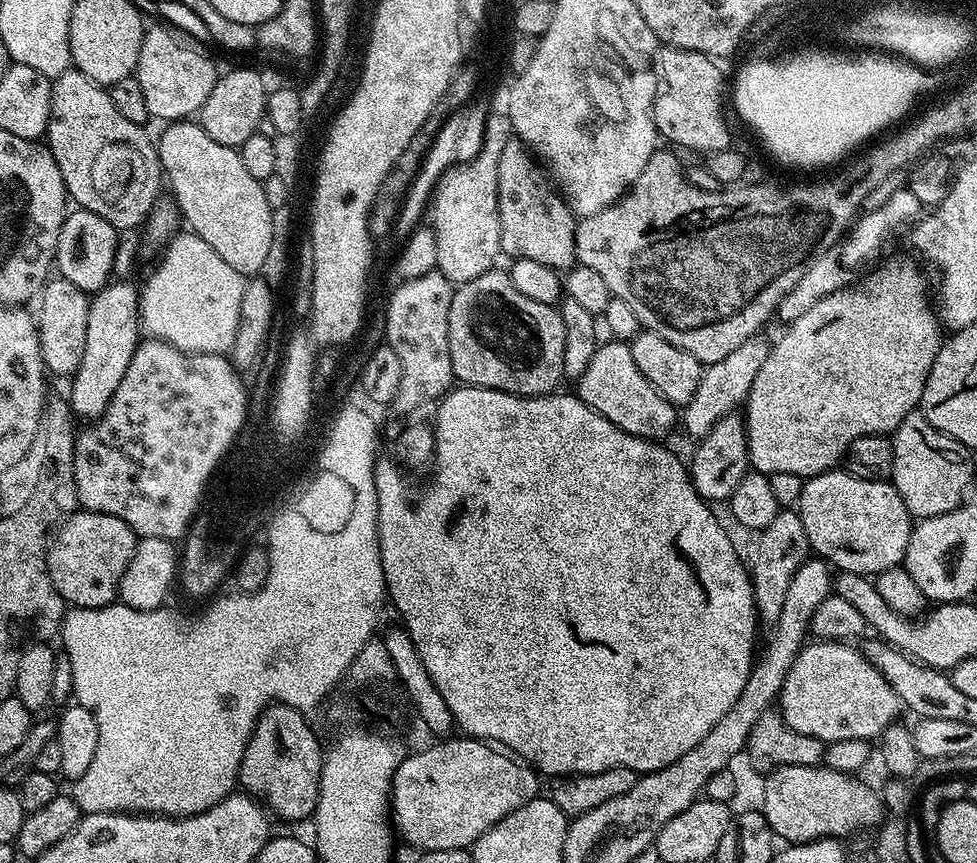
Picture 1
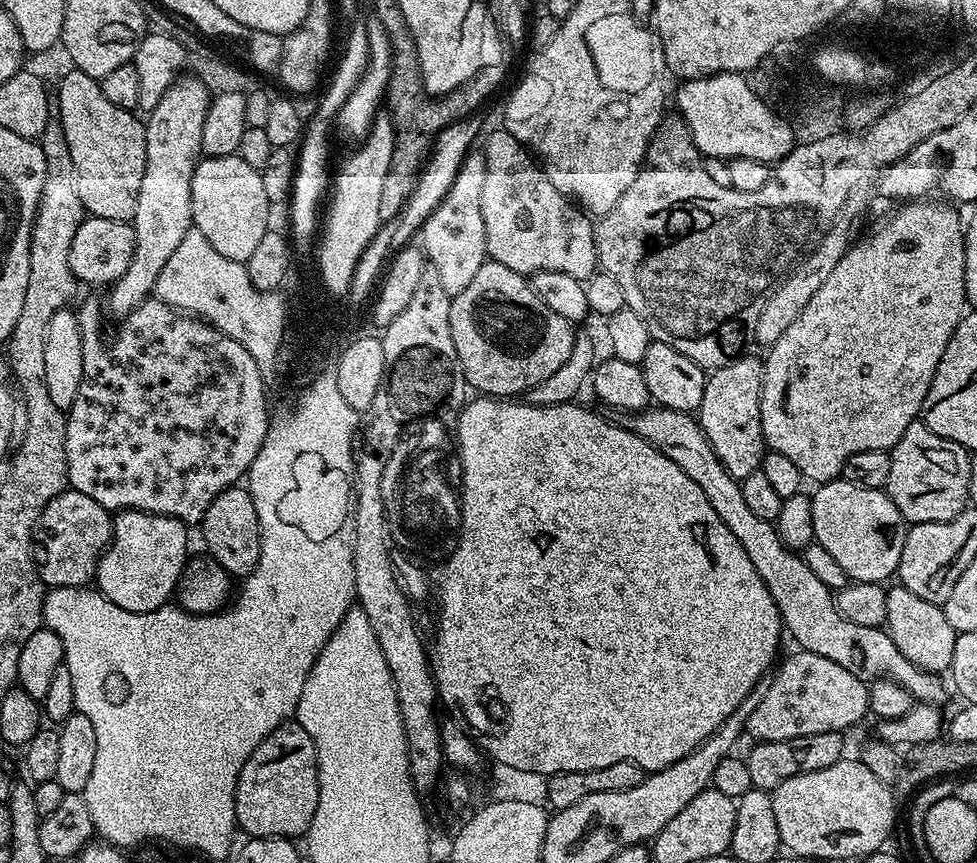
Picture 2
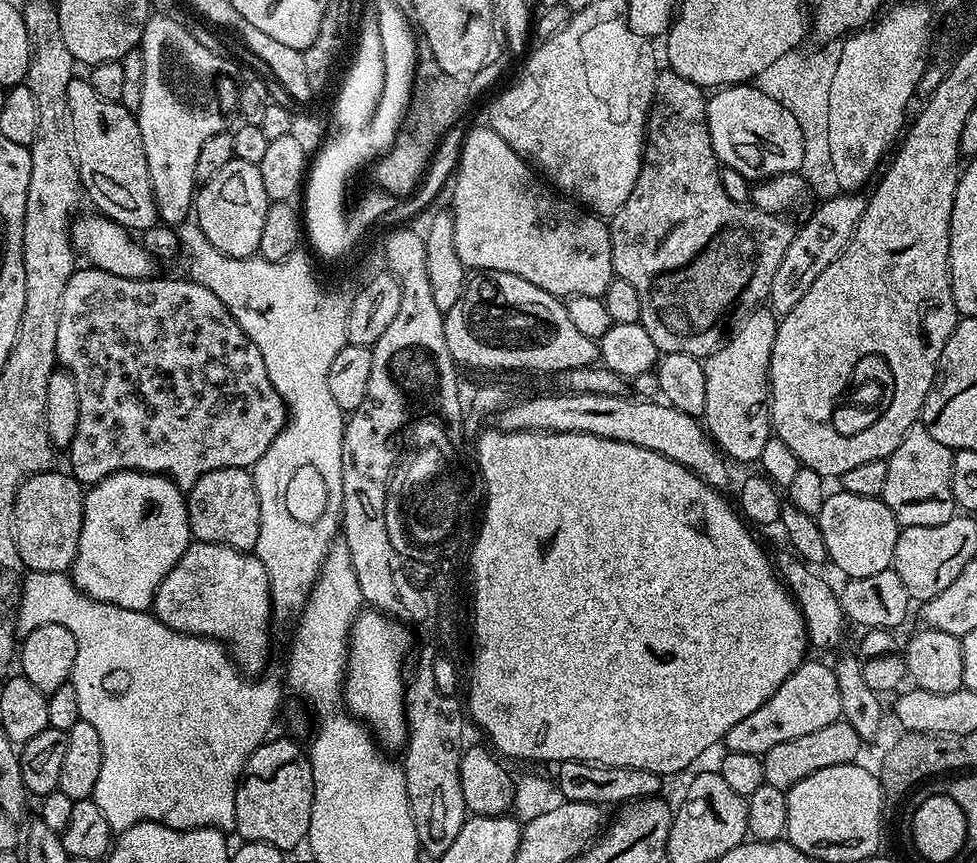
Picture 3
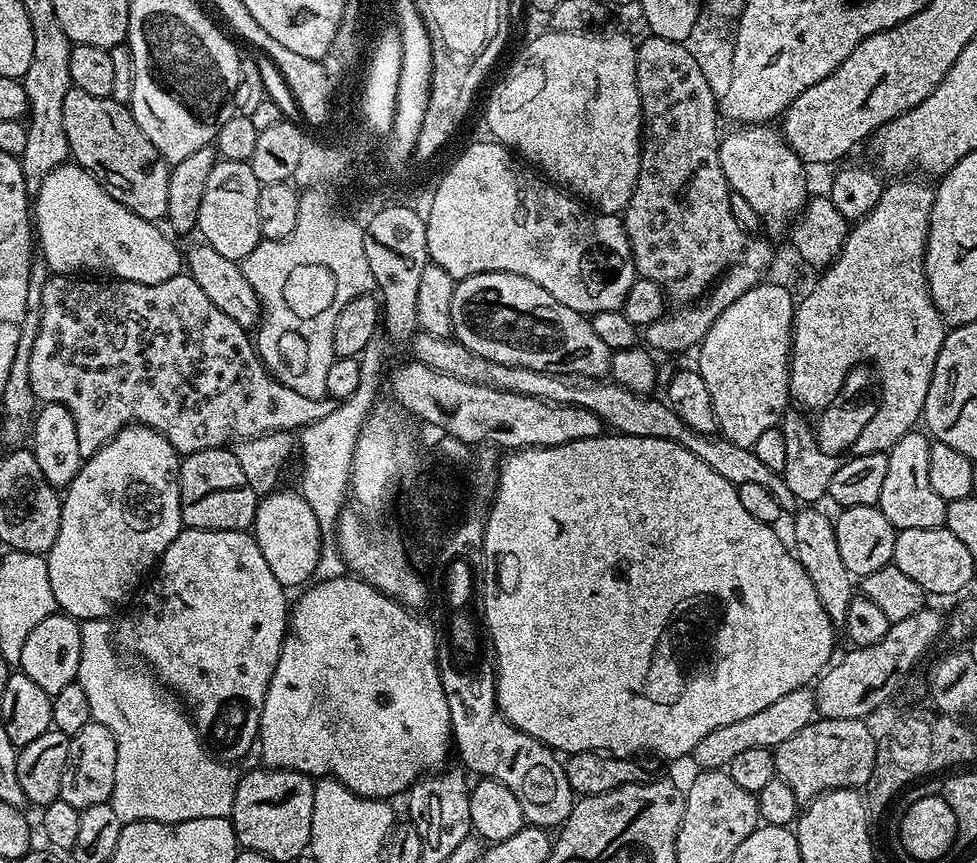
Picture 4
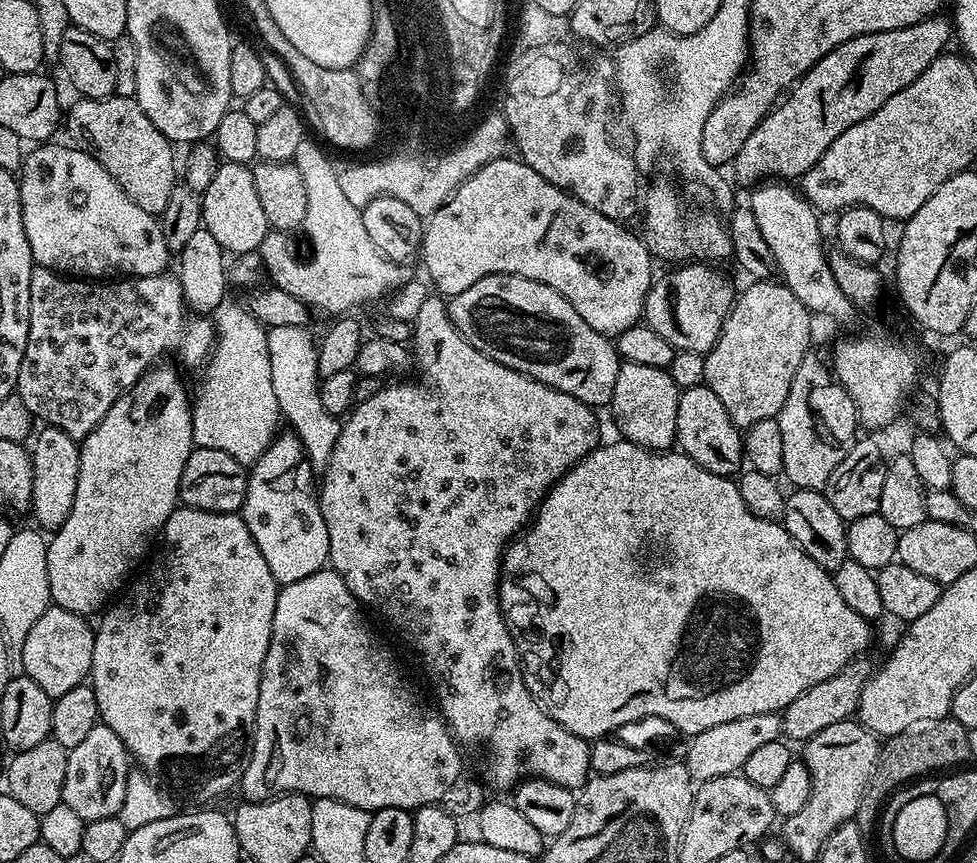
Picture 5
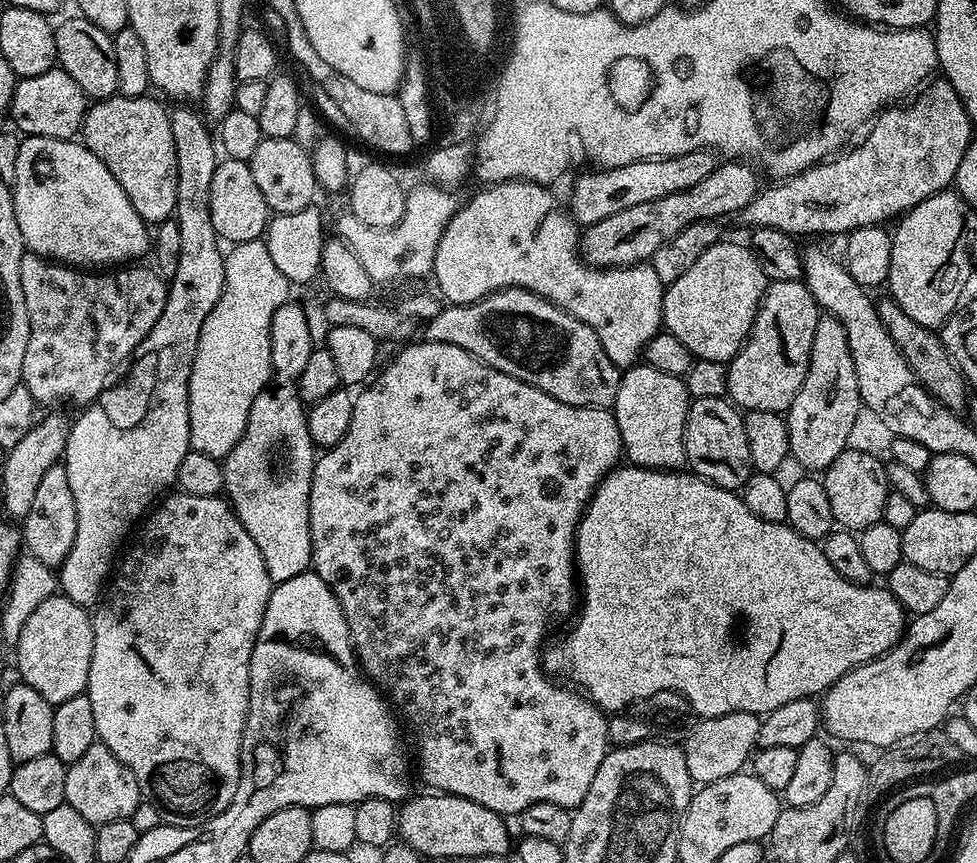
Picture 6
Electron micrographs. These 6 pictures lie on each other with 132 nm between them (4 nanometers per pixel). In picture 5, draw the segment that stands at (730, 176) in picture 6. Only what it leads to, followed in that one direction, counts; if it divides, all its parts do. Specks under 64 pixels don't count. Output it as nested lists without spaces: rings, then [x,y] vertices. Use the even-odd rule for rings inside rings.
[[[937,14],[898,30],[850,38],[842,42],[842,46],[830,50],[830,54],[823,56],[806,75],[792,85],[776,107],[762,118],[762,122],[758,122],[754,134],[746,138],[746,143],[742,145],[742,150],[738,150],[734,161],[735,183],[756,186],[773,178],[784,182],[799,181],[801,176],[808,173],[810,166],[814,166],[814,162],[818,162],[818,158],[822,158],[822,154],[830,150],[830,142],[834,142],[838,134],[846,134],[850,126],[862,122],[862,118],[870,118],[870,114],[874,114],[874,110],[878,110],[882,102],[887,102],[894,98],[894,94],[898,94],[898,90],[910,86],[910,82],[914,82],[914,78],[918,78],[918,74],[922,74],[922,70],[926,70],[926,66],[930,66],[930,62],[934,62],[934,58],[938,58],[947,49],[944,47],[953,36],[953,21],[949,17],[947,20],[944,14]]]

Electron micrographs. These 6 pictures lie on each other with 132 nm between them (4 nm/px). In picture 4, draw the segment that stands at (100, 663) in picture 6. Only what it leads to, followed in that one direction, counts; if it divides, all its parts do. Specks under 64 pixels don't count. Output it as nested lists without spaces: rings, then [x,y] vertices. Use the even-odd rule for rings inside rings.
[[[184,528],[178,534],[178,538],[174,538],[174,542],[170,542],[170,546],[164,551],[160,563],[154,569],[154,575],[147,581],[147,584],[148,589],[144,593],[141,591],[135,597],[135,600],[137,599],[136,605],[121,618],[120,625],[118,623],[115,625],[115,643],[125,653],[133,652],[133,654],[128,654],[143,661],[154,673],[157,681],[167,686],[179,697],[183,707],[190,713],[190,719],[196,725],[196,730],[200,733],[205,745],[221,761],[240,762],[236,760],[242,759],[251,748],[253,751],[254,745],[257,743],[260,734],[260,715],[262,714],[262,706],[266,702],[266,690],[270,686],[270,678],[278,666],[284,635],[288,633],[290,600],[284,597],[287,596],[286,589],[278,582],[278,578],[274,578],[274,573],[271,572],[266,558],[262,558],[262,550],[251,531],[198,530],[197,528]]]

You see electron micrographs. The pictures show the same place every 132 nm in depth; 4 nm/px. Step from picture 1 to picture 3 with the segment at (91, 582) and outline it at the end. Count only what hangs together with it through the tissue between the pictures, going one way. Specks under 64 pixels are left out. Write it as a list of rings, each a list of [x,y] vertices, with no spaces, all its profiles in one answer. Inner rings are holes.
[[[56,471],[35,472],[33,476],[26,477],[20,483],[20,489],[14,502],[12,533],[16,536],[18,554],[28,572],[67,573],[78,554],[78,538],[80,537],[82,518],[84,517],[85,489],[67,471]]]

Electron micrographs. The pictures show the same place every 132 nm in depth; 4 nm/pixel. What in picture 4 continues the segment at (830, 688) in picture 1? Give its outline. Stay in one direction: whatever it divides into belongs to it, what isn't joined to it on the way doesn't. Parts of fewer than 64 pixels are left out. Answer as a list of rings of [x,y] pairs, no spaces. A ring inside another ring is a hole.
[[[811,687],[790,690],[790,694],[782,694],[778,702],[770,702],[766,710],[758,710],[758,714],[750,714],[750,718],[742,718],[738,722],[730,722],[730,726],[718,726],[718,730],[710,730],[702,742],[692,751],[691,759],[700,763],[704,770],[724,770],[738,754],[755,748],[771,748],[775,750],[786,738],[798,734],[806,725],[812,723],[816,711],[816,694]]]

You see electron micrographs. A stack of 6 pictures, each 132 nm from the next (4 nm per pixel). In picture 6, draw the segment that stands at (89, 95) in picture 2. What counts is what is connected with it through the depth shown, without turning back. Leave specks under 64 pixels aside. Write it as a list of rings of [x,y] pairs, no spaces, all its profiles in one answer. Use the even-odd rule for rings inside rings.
[[[145,94],[142,96],[109,96],[106,100],[95,101],[84,113],[84,127],[82,129],[82,143],[84,147],[90,149],[97,158],[106,166],[106,170],[110,170],[110,174],[114,174],[114,178],[118,178],[118,186],[122,186],[122,190],[126,190],[126,198],[130,198],[130,202],[134,206],[134,210],[138,210],[138,214],[144,223],[149,226],[161,224],[163,220],[173,219],[176,203],[178,202],[178,158],[174,154],[174,130],[170,130],[170,122],[172,117],[169,109],[163,108],[156,100],[151,100],[151,95]]]

